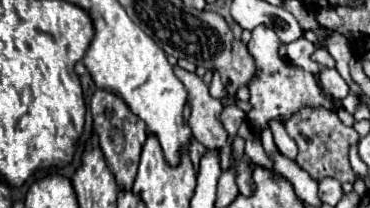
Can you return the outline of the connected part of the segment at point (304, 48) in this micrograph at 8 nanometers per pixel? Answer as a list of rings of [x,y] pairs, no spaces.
[[[301,37],[301,39],[297,39],[297,41],[289,43],[289,45],[281,45],[279,55],[281,55],[283,59],[291,61],[293,65],[299,65],[301,69],[311,71],[311,73],[315,75],[315,79],[317,79],[319,87],[321,87],[321,81],[319,81],[319,65],[311,59],[311,55],[315,53],[316,49],[317,48],[312,42]]]

